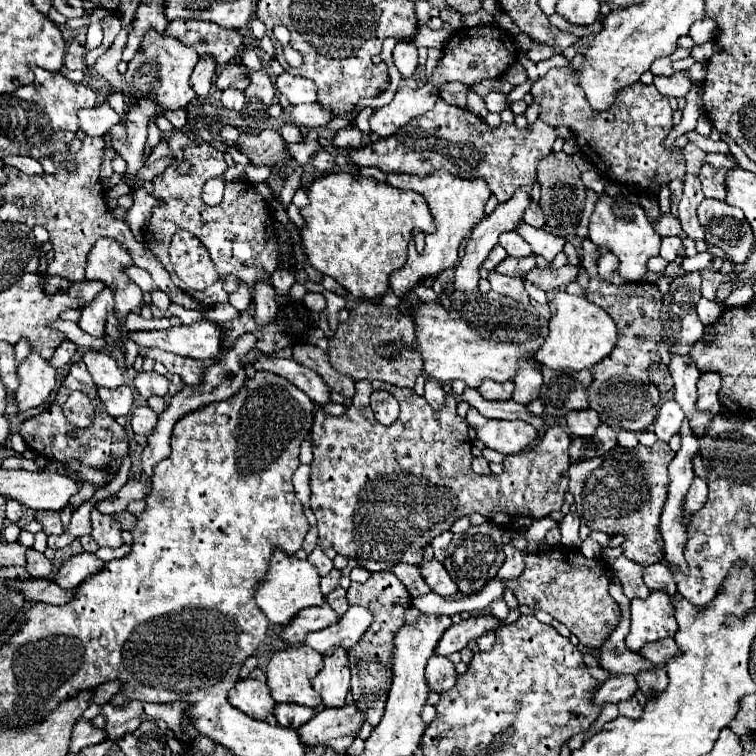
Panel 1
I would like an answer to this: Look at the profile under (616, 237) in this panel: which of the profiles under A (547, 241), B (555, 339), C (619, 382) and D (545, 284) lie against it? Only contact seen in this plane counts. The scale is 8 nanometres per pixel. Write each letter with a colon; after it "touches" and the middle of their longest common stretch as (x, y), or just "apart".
A: apart
B: apart
C: touches (591, 242)
D: apart

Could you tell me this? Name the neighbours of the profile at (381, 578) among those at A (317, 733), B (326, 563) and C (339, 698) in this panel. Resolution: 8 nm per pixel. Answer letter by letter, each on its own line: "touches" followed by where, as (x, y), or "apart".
A: touches (360, 710)
B: apart
C: touches (350, 670)

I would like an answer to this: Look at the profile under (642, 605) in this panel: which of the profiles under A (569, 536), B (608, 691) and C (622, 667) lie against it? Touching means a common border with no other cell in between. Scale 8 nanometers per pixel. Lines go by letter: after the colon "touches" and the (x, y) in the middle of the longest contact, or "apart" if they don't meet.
A: apart
B: apart
C: touches (629, 630)

